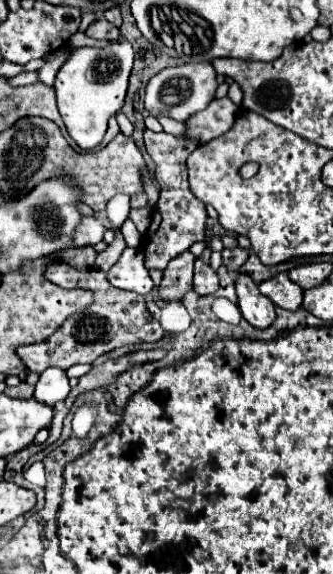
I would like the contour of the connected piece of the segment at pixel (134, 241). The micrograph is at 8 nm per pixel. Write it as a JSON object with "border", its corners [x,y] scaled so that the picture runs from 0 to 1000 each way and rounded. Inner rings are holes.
{"border":[[[381,385],[363,402],[369,402],[375,423],[381,423],[387,430],[417,430],[417,427],[423,427],[423,406],[405,399],[405,392],[399,392],[393,385]]]}

